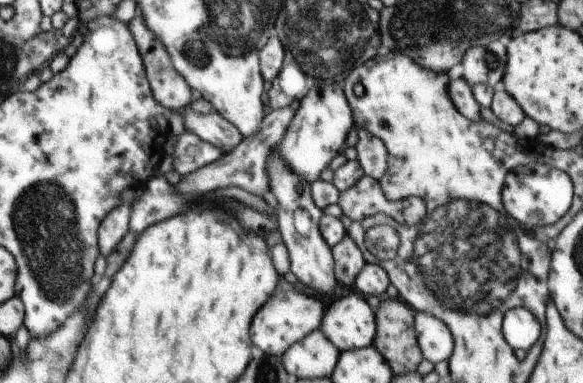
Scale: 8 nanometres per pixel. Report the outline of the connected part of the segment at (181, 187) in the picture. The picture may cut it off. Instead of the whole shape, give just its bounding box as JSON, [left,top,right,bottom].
[175,107,295,198]

